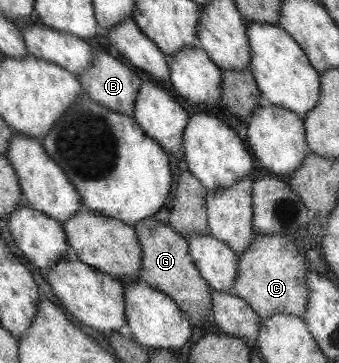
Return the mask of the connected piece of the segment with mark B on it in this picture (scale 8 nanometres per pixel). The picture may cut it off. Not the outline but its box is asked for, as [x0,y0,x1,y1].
[78,51,140,116]

